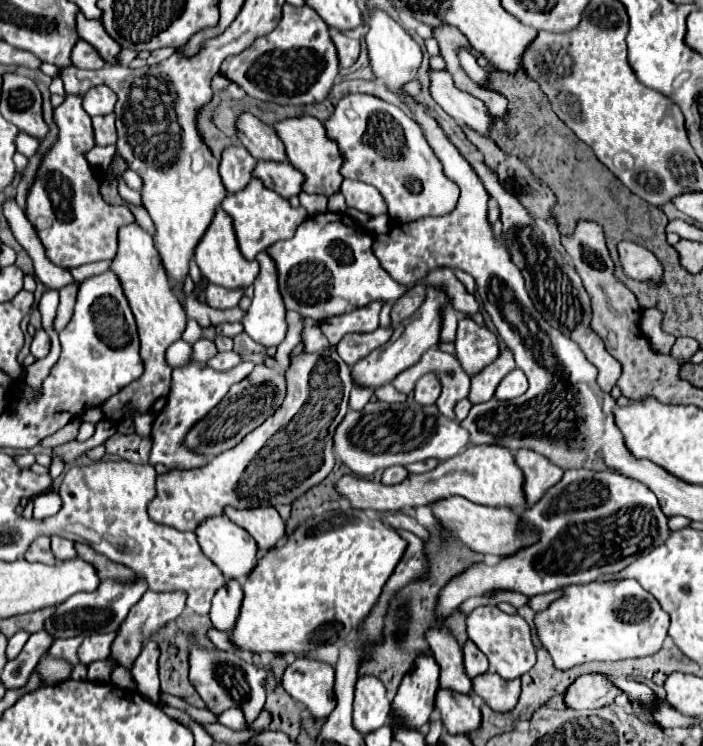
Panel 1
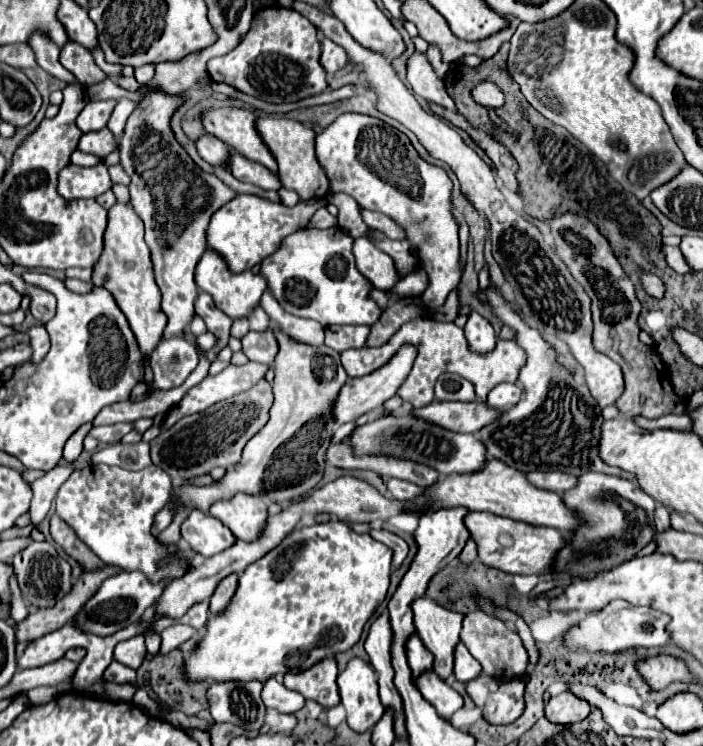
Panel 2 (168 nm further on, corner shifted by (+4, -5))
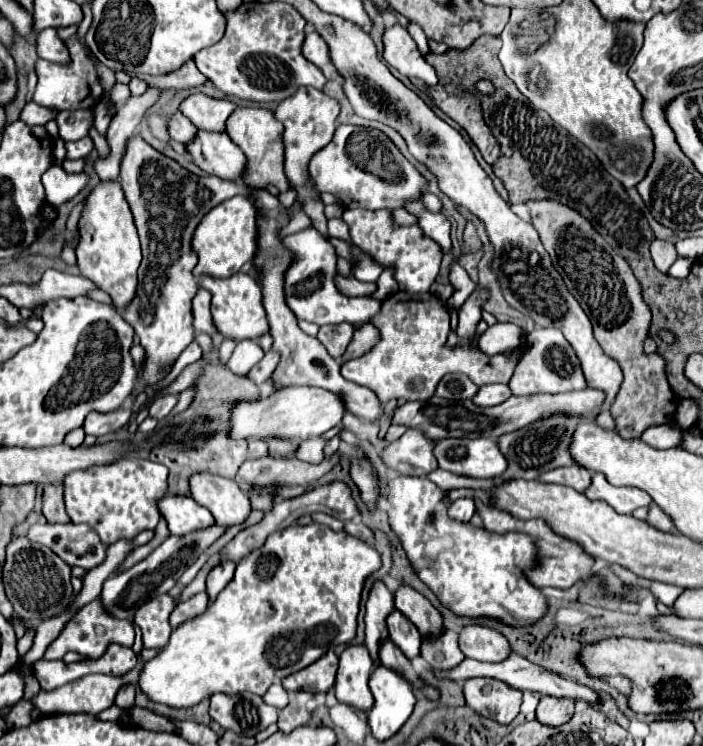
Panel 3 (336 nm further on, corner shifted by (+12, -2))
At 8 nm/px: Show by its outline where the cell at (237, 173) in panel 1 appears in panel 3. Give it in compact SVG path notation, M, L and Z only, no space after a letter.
M174 113L170 117L170 121L166 123L166 129L168 129L168 135L170 139L174 141L180 141L180 143L188 143L194 135L196 135L196 127L192 125L192 121L188 121L182 113Z

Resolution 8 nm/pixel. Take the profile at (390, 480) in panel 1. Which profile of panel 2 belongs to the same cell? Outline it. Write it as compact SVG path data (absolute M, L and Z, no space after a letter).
M390 478L388 480L388 492L398 498L398 500L412 500L416 498L424 488L412 484L412 482L404 482L404 480L398 480L398 478Z

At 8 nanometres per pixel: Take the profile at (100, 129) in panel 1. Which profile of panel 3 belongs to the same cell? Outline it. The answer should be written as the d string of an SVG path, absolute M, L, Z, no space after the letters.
M90 137L66 143L66 159L82 159L82 157L86 157L92 151L92 147L94 145L92 145Z

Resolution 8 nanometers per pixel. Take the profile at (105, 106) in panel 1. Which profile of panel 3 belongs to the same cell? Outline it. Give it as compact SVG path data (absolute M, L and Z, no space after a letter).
M80 109L80 111L60 111L56 115L56 123L60 129L60 139L64 141L78 141L88 135L92 127L94 109Z

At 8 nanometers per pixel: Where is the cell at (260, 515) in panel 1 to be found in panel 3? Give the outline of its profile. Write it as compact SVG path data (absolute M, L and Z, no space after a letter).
M196 473L190 477L190 495L212 513L216 525L238 525L250 513L250 499L240 491L236 481Z

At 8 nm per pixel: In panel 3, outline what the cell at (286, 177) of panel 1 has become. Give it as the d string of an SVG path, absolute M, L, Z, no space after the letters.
M198 129L196 137L188 141L186 151L192 155L194 163L208 175L220 179L238 181L246 169L246 157L236 143L230 141L226 133L208 133Z

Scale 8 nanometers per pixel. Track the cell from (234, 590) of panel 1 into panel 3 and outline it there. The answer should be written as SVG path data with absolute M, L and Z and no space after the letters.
M224 561L220 563L218 567L214 567L208 575L208 581L206 581L206 591L210 595L210 599L214 601L218 597L218 593L232 581L234 577L234 569L236 569L236 563L234 561Z

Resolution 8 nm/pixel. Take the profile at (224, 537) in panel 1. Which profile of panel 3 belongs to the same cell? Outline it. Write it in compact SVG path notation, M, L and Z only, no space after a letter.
M166 493L158 501L158 509L168 523L172 535L186 535L190 531L214 525L214 517L208 509L198 505L190 495L172 495Z

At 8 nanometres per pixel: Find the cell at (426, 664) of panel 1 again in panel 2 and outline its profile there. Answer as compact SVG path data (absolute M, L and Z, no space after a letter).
M416 634L406 644L406 656L408 656L408 664L412 668L414 682L418 680L418 676L432 670L432 666L434 666L434 656L428 652L428 648L424 648L422 640Z

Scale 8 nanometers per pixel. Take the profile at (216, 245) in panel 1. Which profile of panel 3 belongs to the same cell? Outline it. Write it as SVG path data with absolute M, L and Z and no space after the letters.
M236 273L228 279L214 279L214 277L202 277L200 279L202 287L212 293L212 321L218 333L224 339L234 339L234 341L244 341L244 339L260 339L266 335L268 329L268 319L266 311L262 307L262 293L254 277L246 273Z

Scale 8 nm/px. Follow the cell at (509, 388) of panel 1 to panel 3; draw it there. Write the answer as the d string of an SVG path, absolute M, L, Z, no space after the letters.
M482 385L478 393L472 397L472 403L478 407L494 407L504 403L510 397L510 387L508 385Z

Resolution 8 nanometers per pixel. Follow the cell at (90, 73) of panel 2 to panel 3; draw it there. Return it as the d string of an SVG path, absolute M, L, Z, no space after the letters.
M44 29L36 35L36 53L40 59L48 59L54 63L68 63L70 55L64 41L58 37L56 29Z

